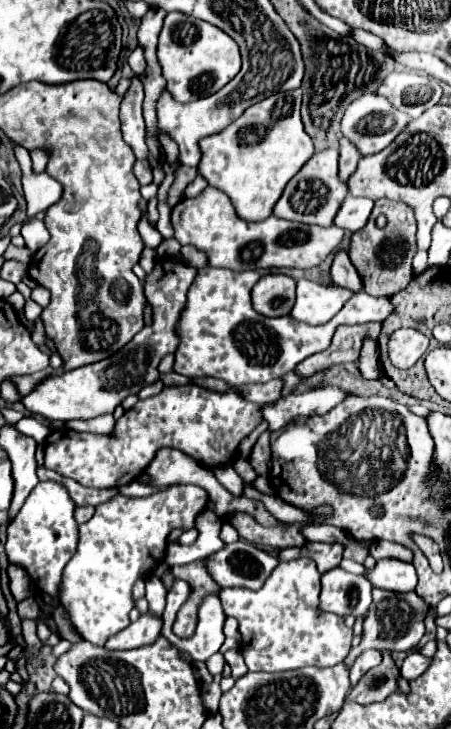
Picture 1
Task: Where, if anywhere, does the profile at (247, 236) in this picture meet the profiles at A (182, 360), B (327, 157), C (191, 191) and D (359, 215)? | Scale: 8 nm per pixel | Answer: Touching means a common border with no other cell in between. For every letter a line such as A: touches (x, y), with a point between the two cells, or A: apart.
A: touches (230, 269)
B: touches (301, 221)
C: touches (196, 195)
D: touches (339, 227)

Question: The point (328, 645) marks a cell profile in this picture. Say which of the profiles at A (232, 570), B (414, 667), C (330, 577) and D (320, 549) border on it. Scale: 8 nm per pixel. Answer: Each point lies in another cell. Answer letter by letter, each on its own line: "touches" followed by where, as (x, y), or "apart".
A: touches (248, 587)
B: apart
C: touches (319, 602)
D: touches (305, 557)

